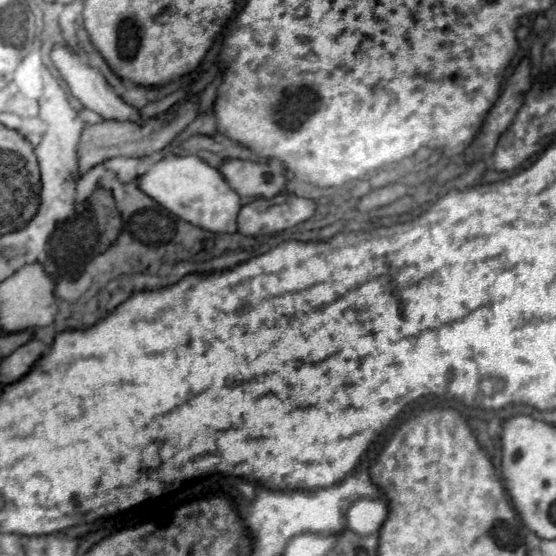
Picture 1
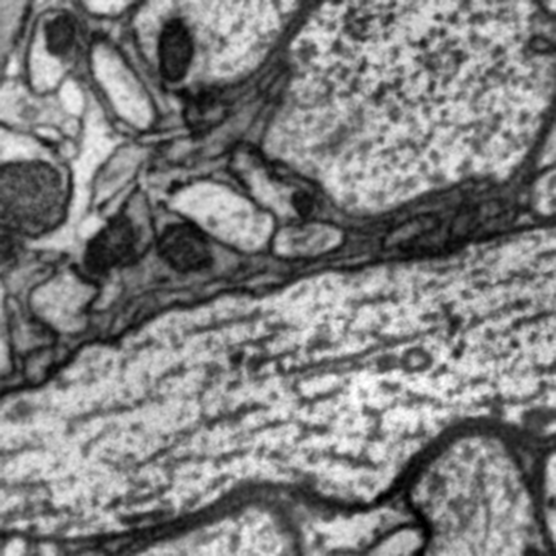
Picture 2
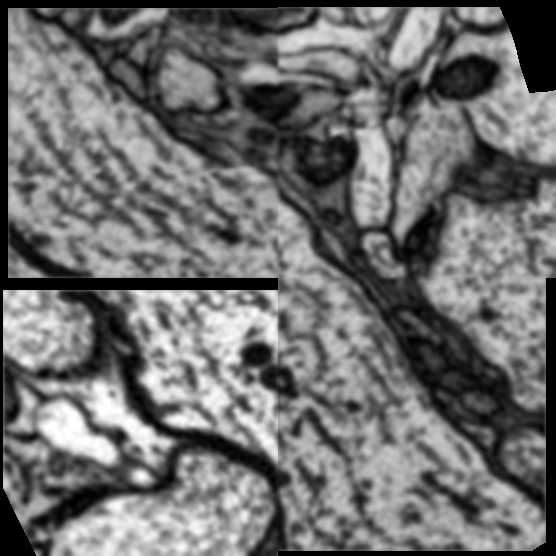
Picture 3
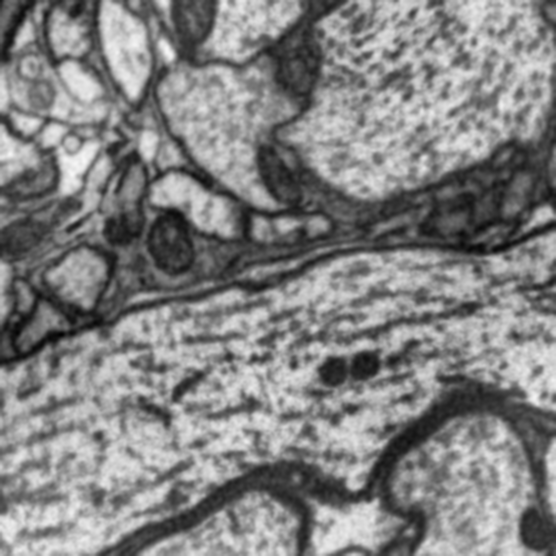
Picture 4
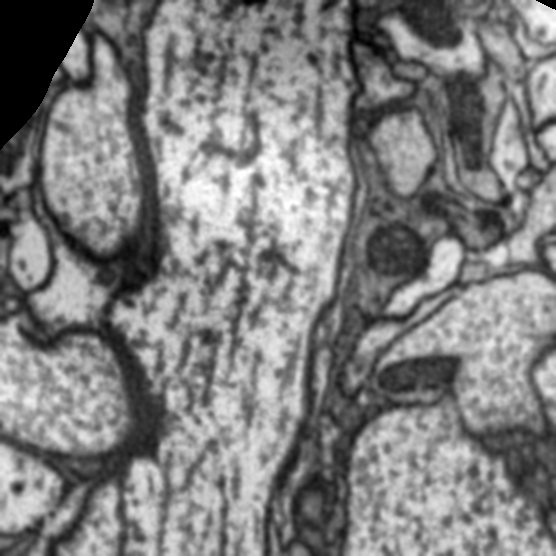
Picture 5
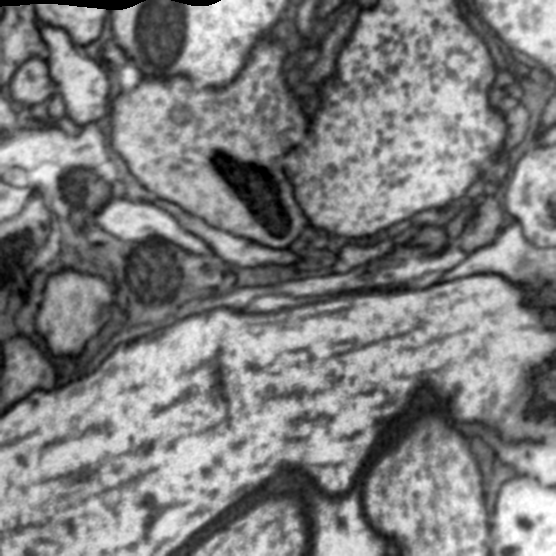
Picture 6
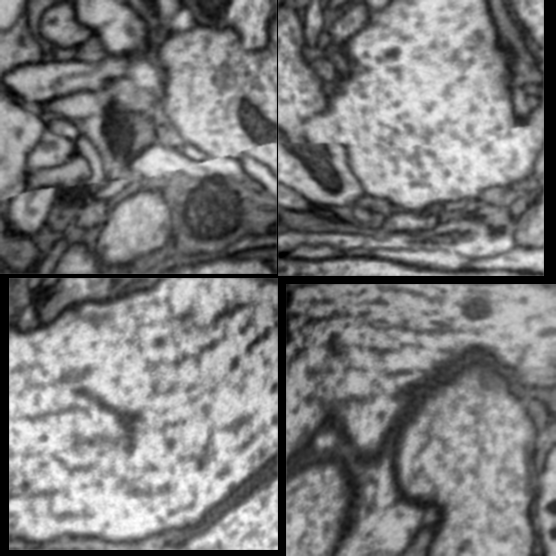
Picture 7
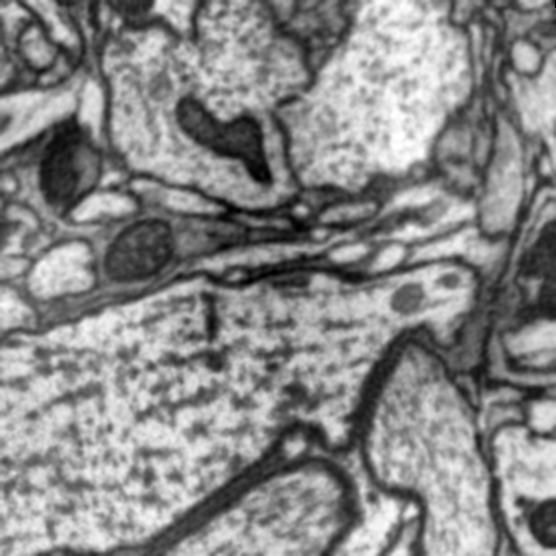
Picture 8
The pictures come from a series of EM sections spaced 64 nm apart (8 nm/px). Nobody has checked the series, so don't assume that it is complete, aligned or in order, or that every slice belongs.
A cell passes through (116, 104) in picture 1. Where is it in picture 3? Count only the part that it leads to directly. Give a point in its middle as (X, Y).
(420, 27)

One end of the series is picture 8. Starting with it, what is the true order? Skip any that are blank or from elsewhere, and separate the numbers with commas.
8, 7, 6, 5, 4, 3, 2, 1

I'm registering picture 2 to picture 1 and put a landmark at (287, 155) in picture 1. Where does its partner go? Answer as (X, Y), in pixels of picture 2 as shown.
(325, 186)

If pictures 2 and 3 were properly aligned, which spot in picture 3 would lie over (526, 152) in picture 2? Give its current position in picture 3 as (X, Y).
(541, 409)

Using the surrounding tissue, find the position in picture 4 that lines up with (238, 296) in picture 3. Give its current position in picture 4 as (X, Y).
(270, 367)

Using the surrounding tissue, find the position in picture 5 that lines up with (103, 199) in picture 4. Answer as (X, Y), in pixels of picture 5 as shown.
(463, 195)

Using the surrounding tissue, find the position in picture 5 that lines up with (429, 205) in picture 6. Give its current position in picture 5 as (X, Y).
(352, 533)

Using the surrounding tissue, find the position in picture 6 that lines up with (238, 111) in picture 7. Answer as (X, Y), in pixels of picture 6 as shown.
(202, 152)

